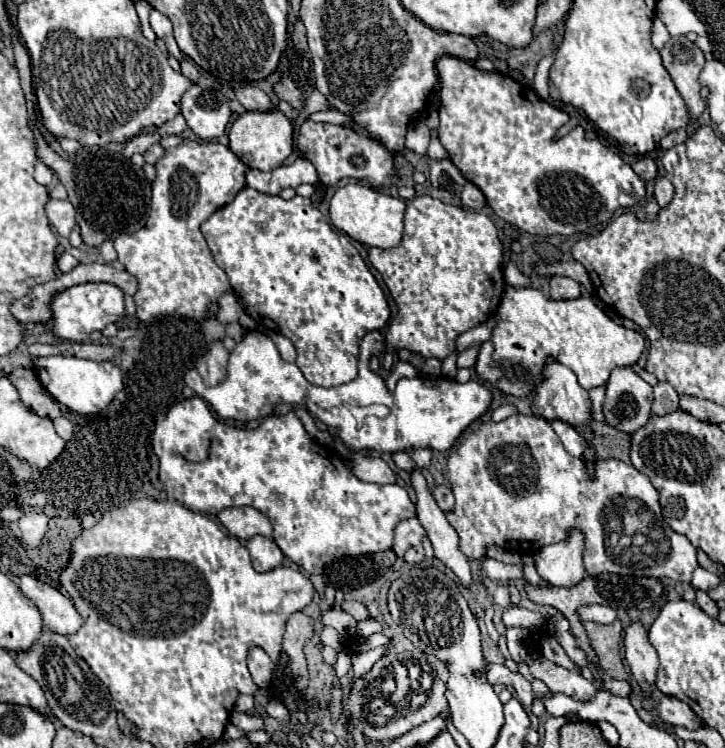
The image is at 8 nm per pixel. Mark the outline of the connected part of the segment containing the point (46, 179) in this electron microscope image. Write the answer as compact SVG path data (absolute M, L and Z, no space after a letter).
M39 161L39 163L35 165L35 181L47 187L47 185L51 185L51 179L53 179L51 169L49 169L49 167L47 167L43 161Z

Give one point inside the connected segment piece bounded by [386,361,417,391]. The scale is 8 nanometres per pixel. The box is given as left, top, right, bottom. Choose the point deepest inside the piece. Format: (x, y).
(402, 368)

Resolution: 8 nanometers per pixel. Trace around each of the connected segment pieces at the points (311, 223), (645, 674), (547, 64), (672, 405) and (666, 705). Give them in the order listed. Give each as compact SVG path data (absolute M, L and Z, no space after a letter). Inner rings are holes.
M241 189L237 193L237 197L227 203L225 207L221 207L219 211L215 211L203 225L201 225L201 233L211 249L211 255L215 259L215 263L227 273L229 277L229 283L237 295L237 299L241 301L243 309L257 321L257 325L265 327L265 329L271 329L275 333L281 333L283 337L291 339L293 345L295 345L295 351L297 351L297 367L303 371L305 379L317 387L335 387L335 385L343 385L343 383L349 383L355 379L357 375L357 361L359 361L359 343L361 339L369 333L369 331L375 331L375 329L381 329L387 321L389 321L389 305L387 305L387 299L385 299L385 293L383 289L379 287L379 283L375 281L375 277L371 275L371 271L367 269L365 261L361 259L359 251L351 245L349 237L345 233L339 233L335 231L327 217L313 207L311 199L305 199L305 197L299 197L295 195L293 199L285 201L281 199L279 195L263 195L261 191L257 189Z
M631 621L625 627L625 659L631 667L633 679L639 685L643 693L649 691L649 687L655 683L655 673L659 667L657 651L651 647L647 629L641 625L641 621Z
M552 51L546 58L542 58L533 79L532 89L544 100L549 97L549 71L554 60L555 51Z
M659 381L653 387L653 395L655 395L653 415L665 415L665 413L671 413L671 411L679 409L679 397L677 397L677 391L671 387L671 383Z
M663 695L659 701L655 701L655 711L657 711L659 719L665 723L681 725L681 727L687 727L691 731L701 727L701 719L693 713L693 709L675 697Z

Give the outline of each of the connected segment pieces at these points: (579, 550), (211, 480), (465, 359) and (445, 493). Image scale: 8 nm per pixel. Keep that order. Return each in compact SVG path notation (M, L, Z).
M575 529L569 531L569 537L561 543L541 547L535 553L535 567L541 579L557 587L577 585L585 577L583 543L583 533Z
M191 397L187 401L181 401L179 405L173 405L165 418L156 422L152 448L161 463L159 479L167 495L175 497L175 501L179 501L181 505L193 511L201 511L209 517L229 507L255 507L271 521L273 539L279 549L309 575L319 575L327 563L341 557L357 557L391 549L397 523L415 517L415 505L403 487L399 487L397 483L377 485L359 481L343 459L329 455L325 449L313 443L301 419L293 411L289 411L287 415L265 417L255 431L225 425L223 431L214 433L209 457L201 463L187 463L177 453L177 443L183 435L213 433L217 425L219 421L211 415L207 403L201 397Z
M471 347L471 349L463 351L463 353L459 353L459 357L457 357L457 367L459 367L459 369L461 369L461 367L473 367L473 365L475 365L475 359L477 359L477 351L479 351L479 347Z
M439 485L439 487L433 491L433 497L435 497L437 505L439 505L445 513L451 513L451 511L453 511L453 507L455 507L455 499L453 499L451 489Z

